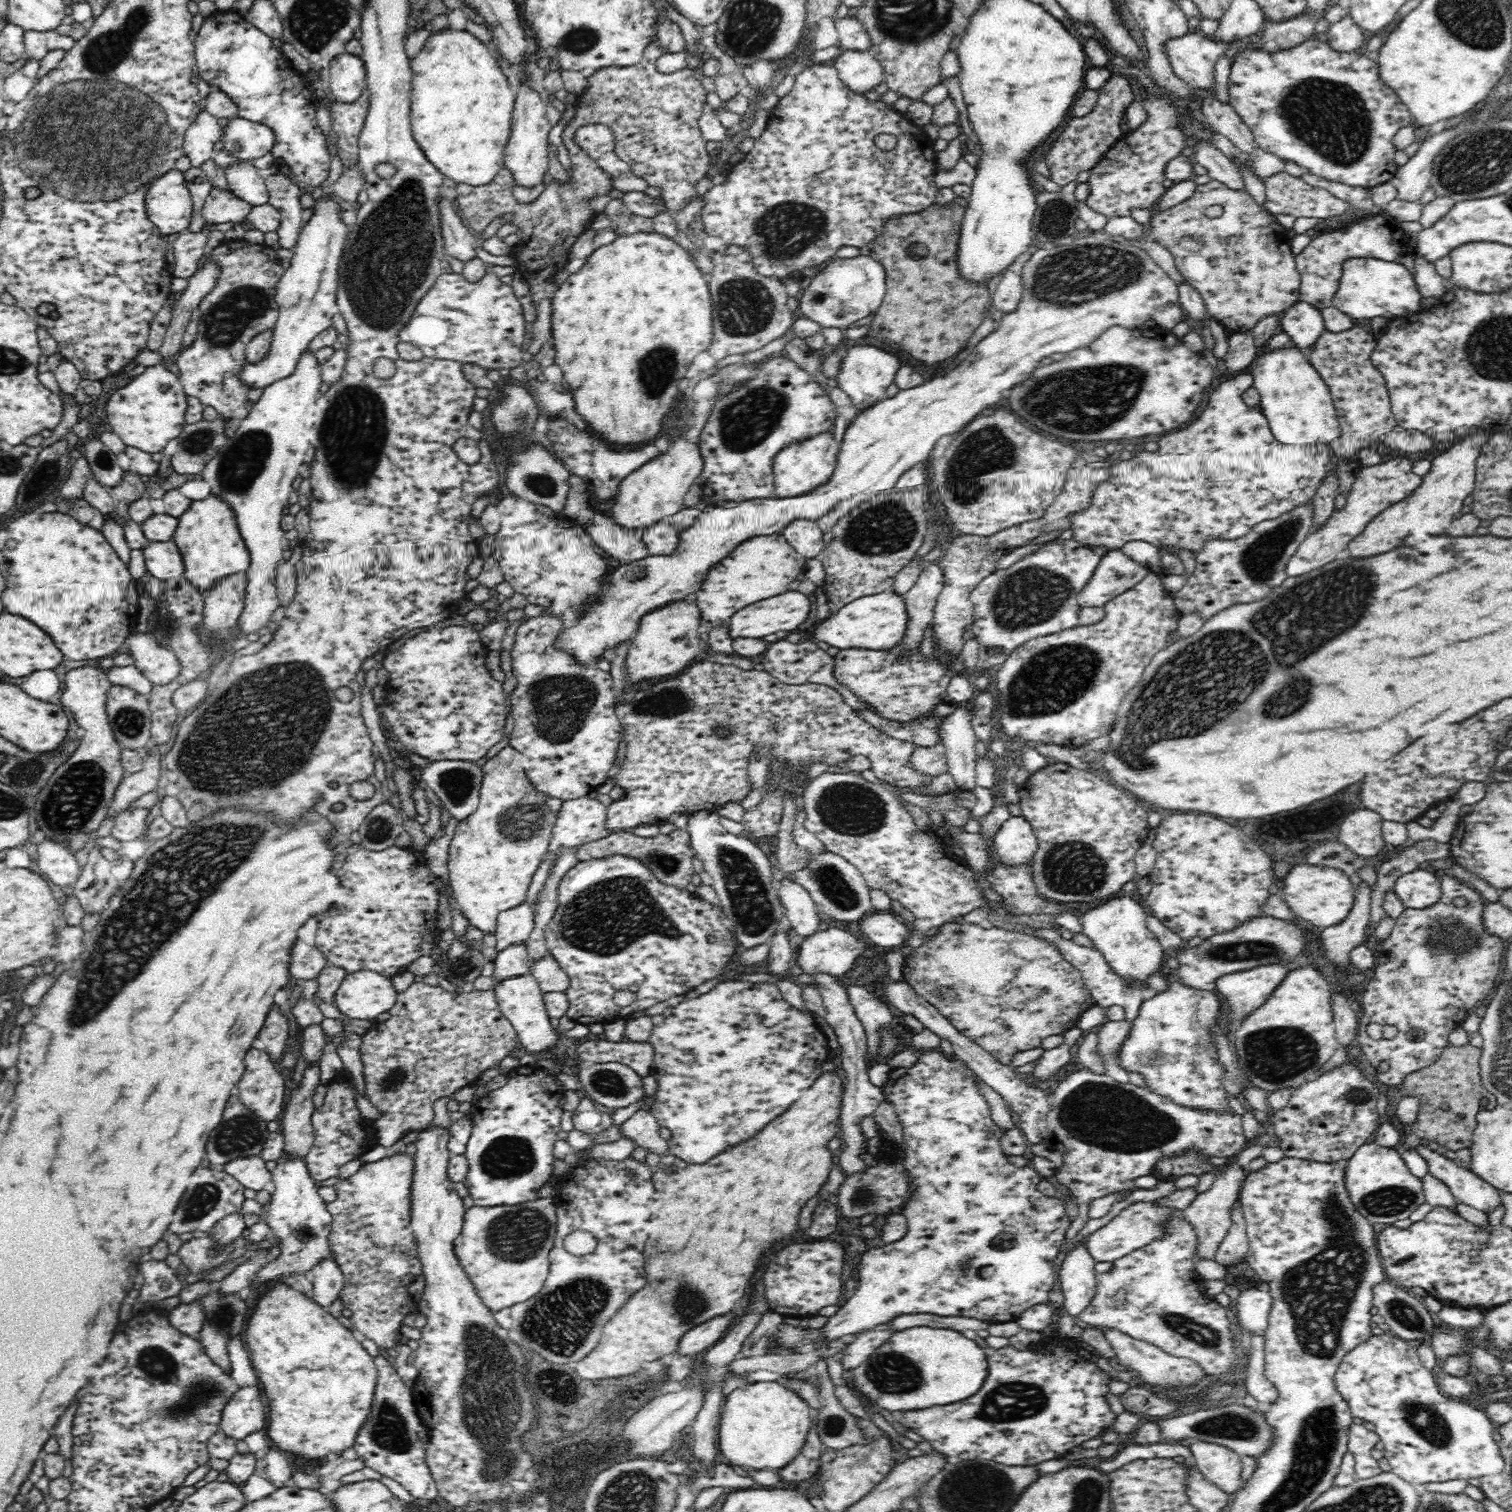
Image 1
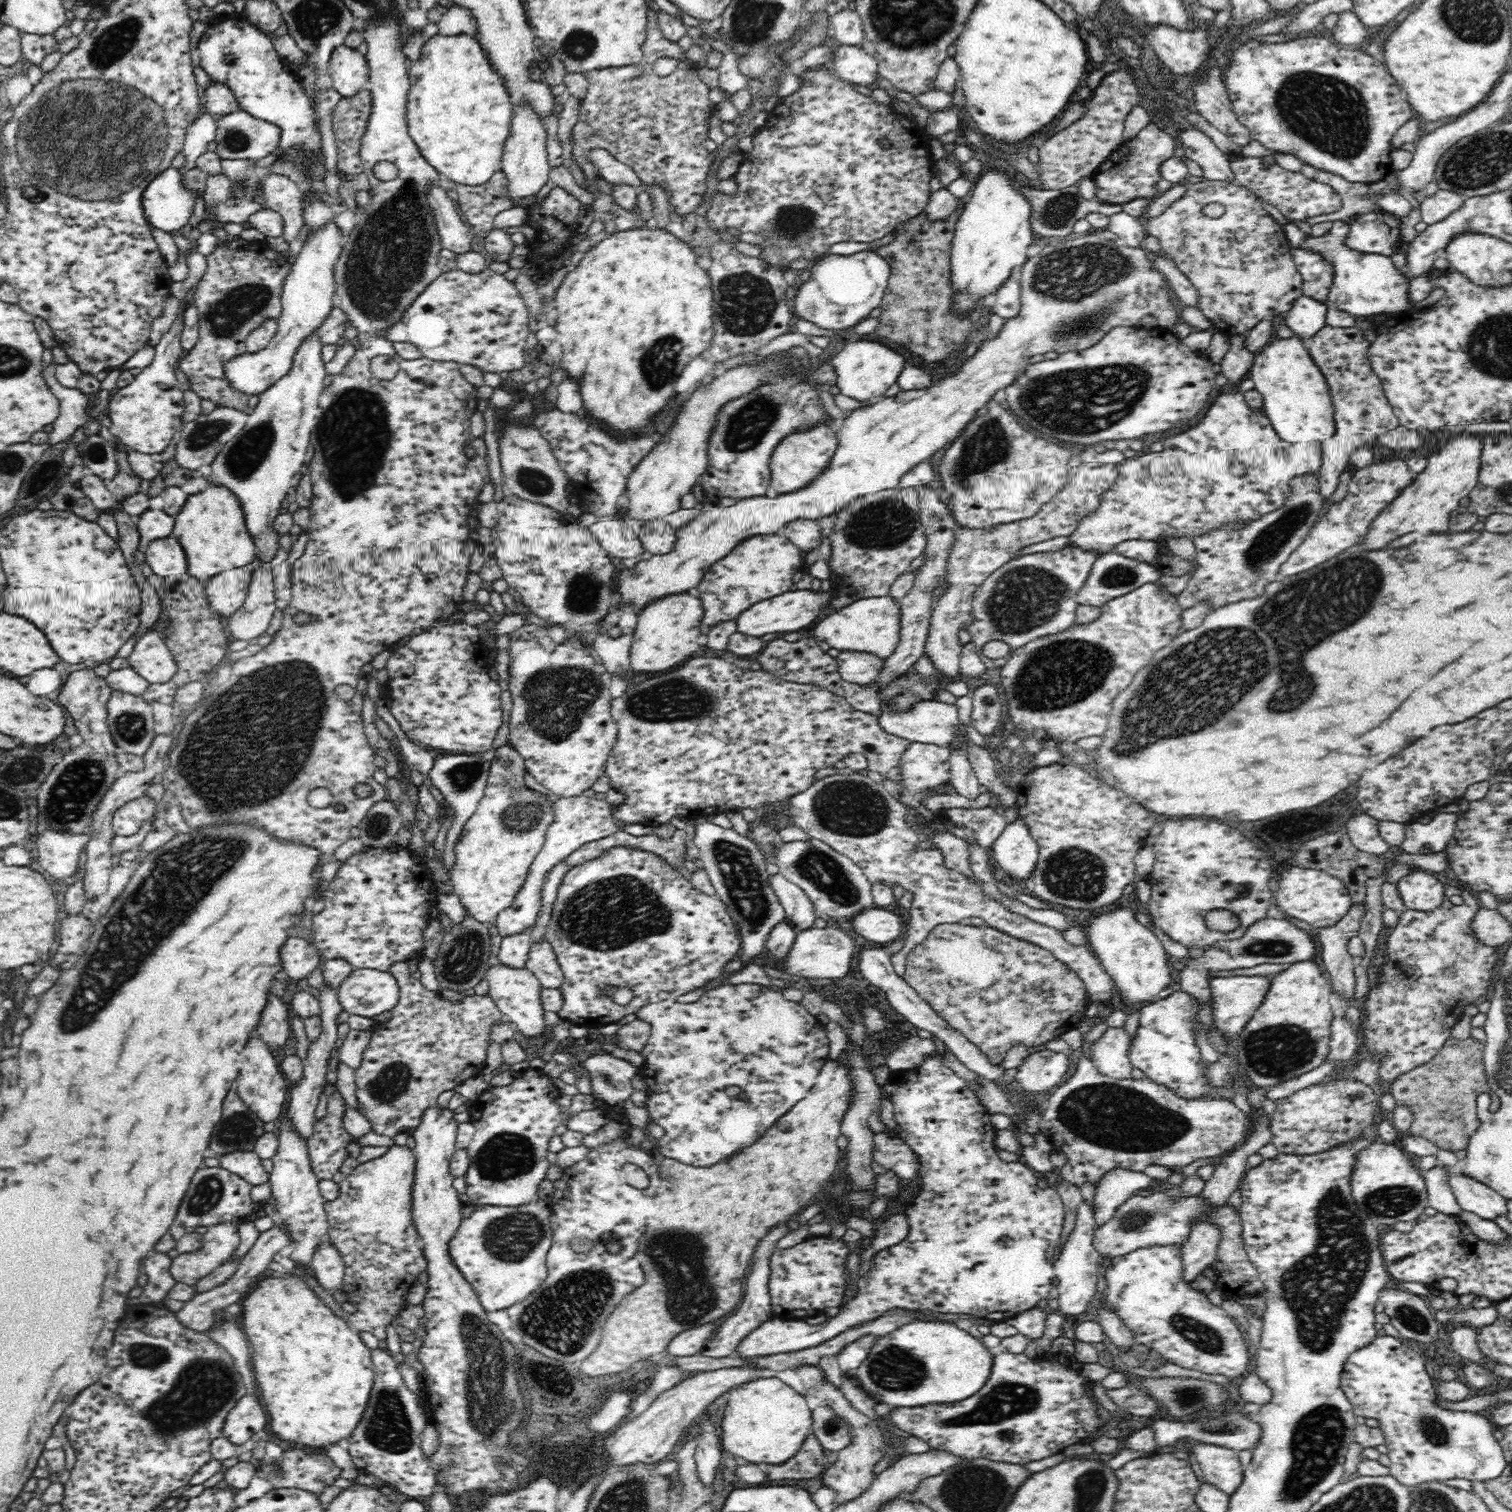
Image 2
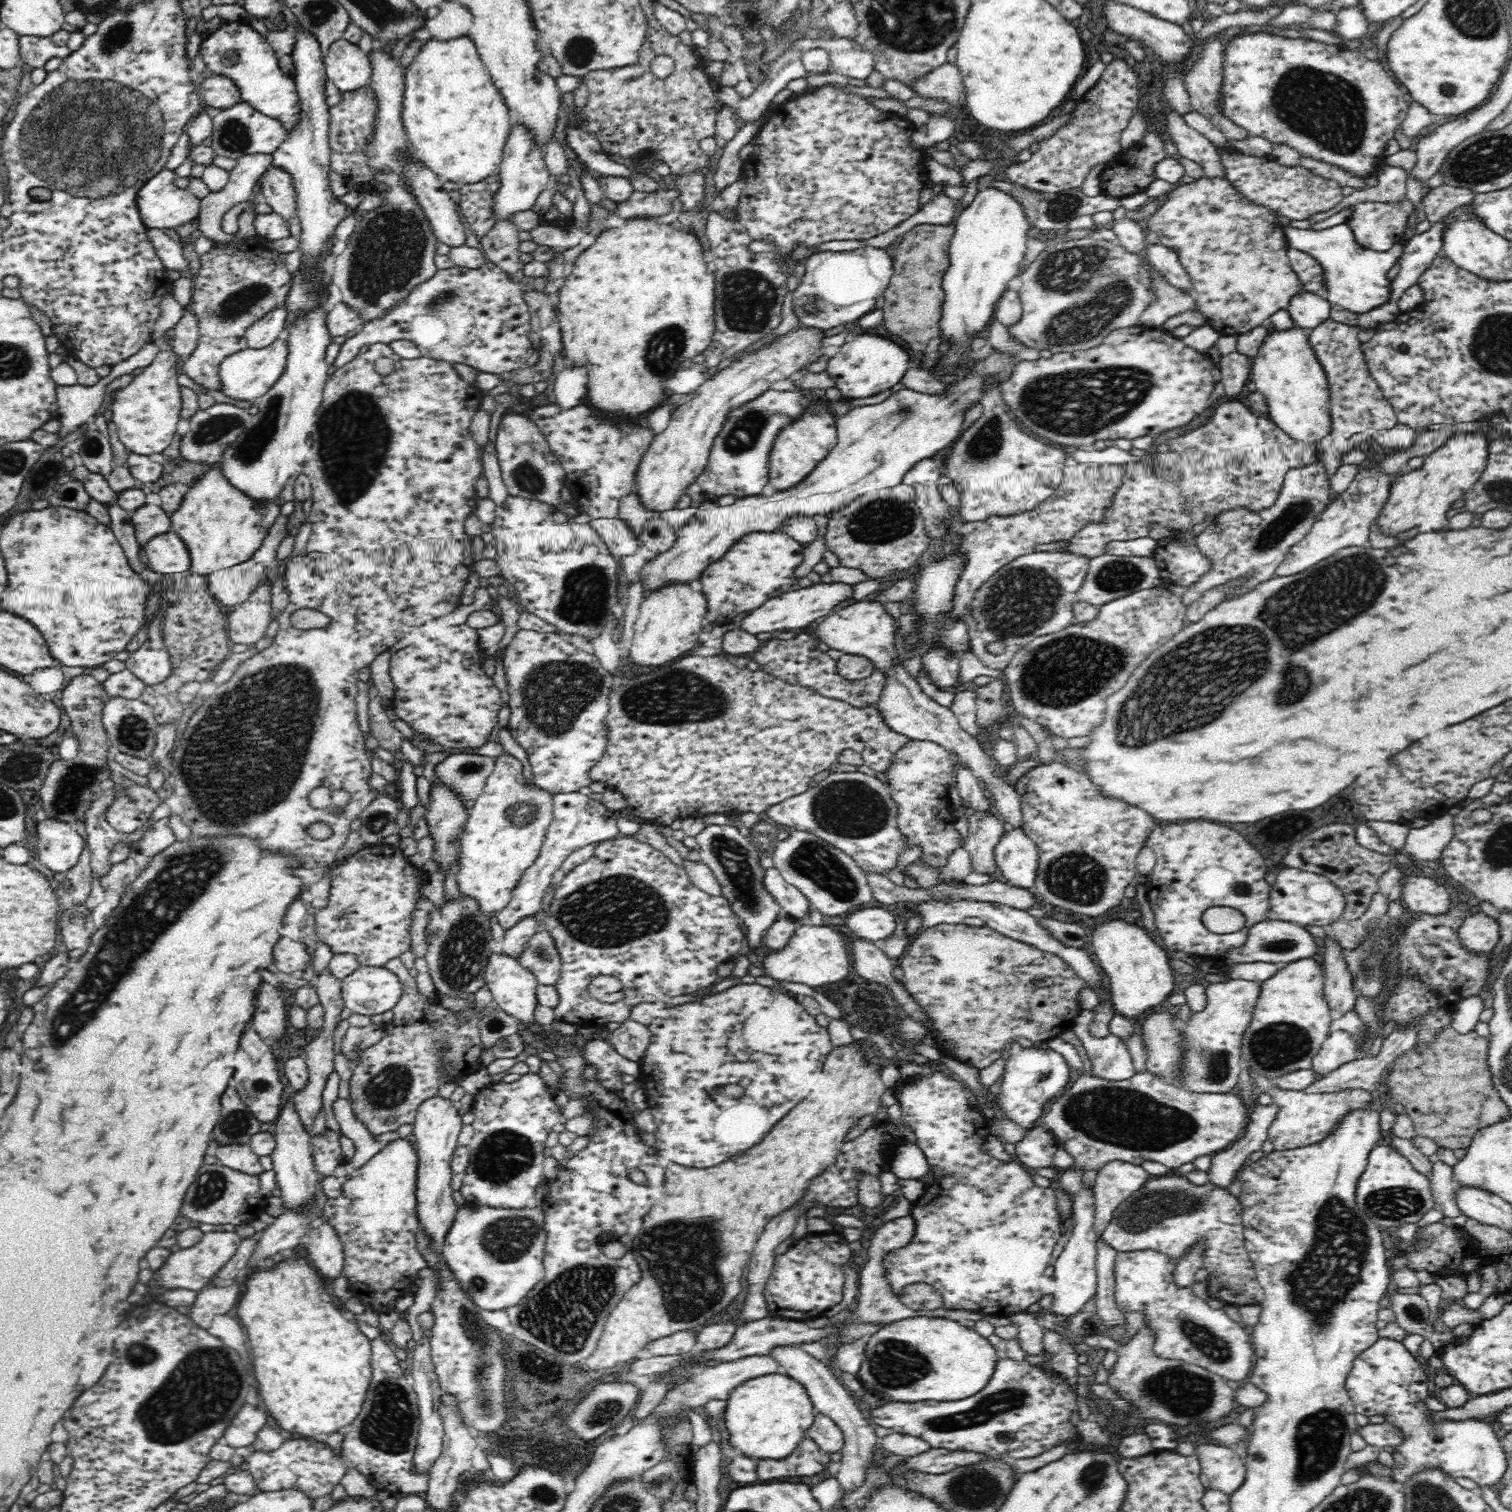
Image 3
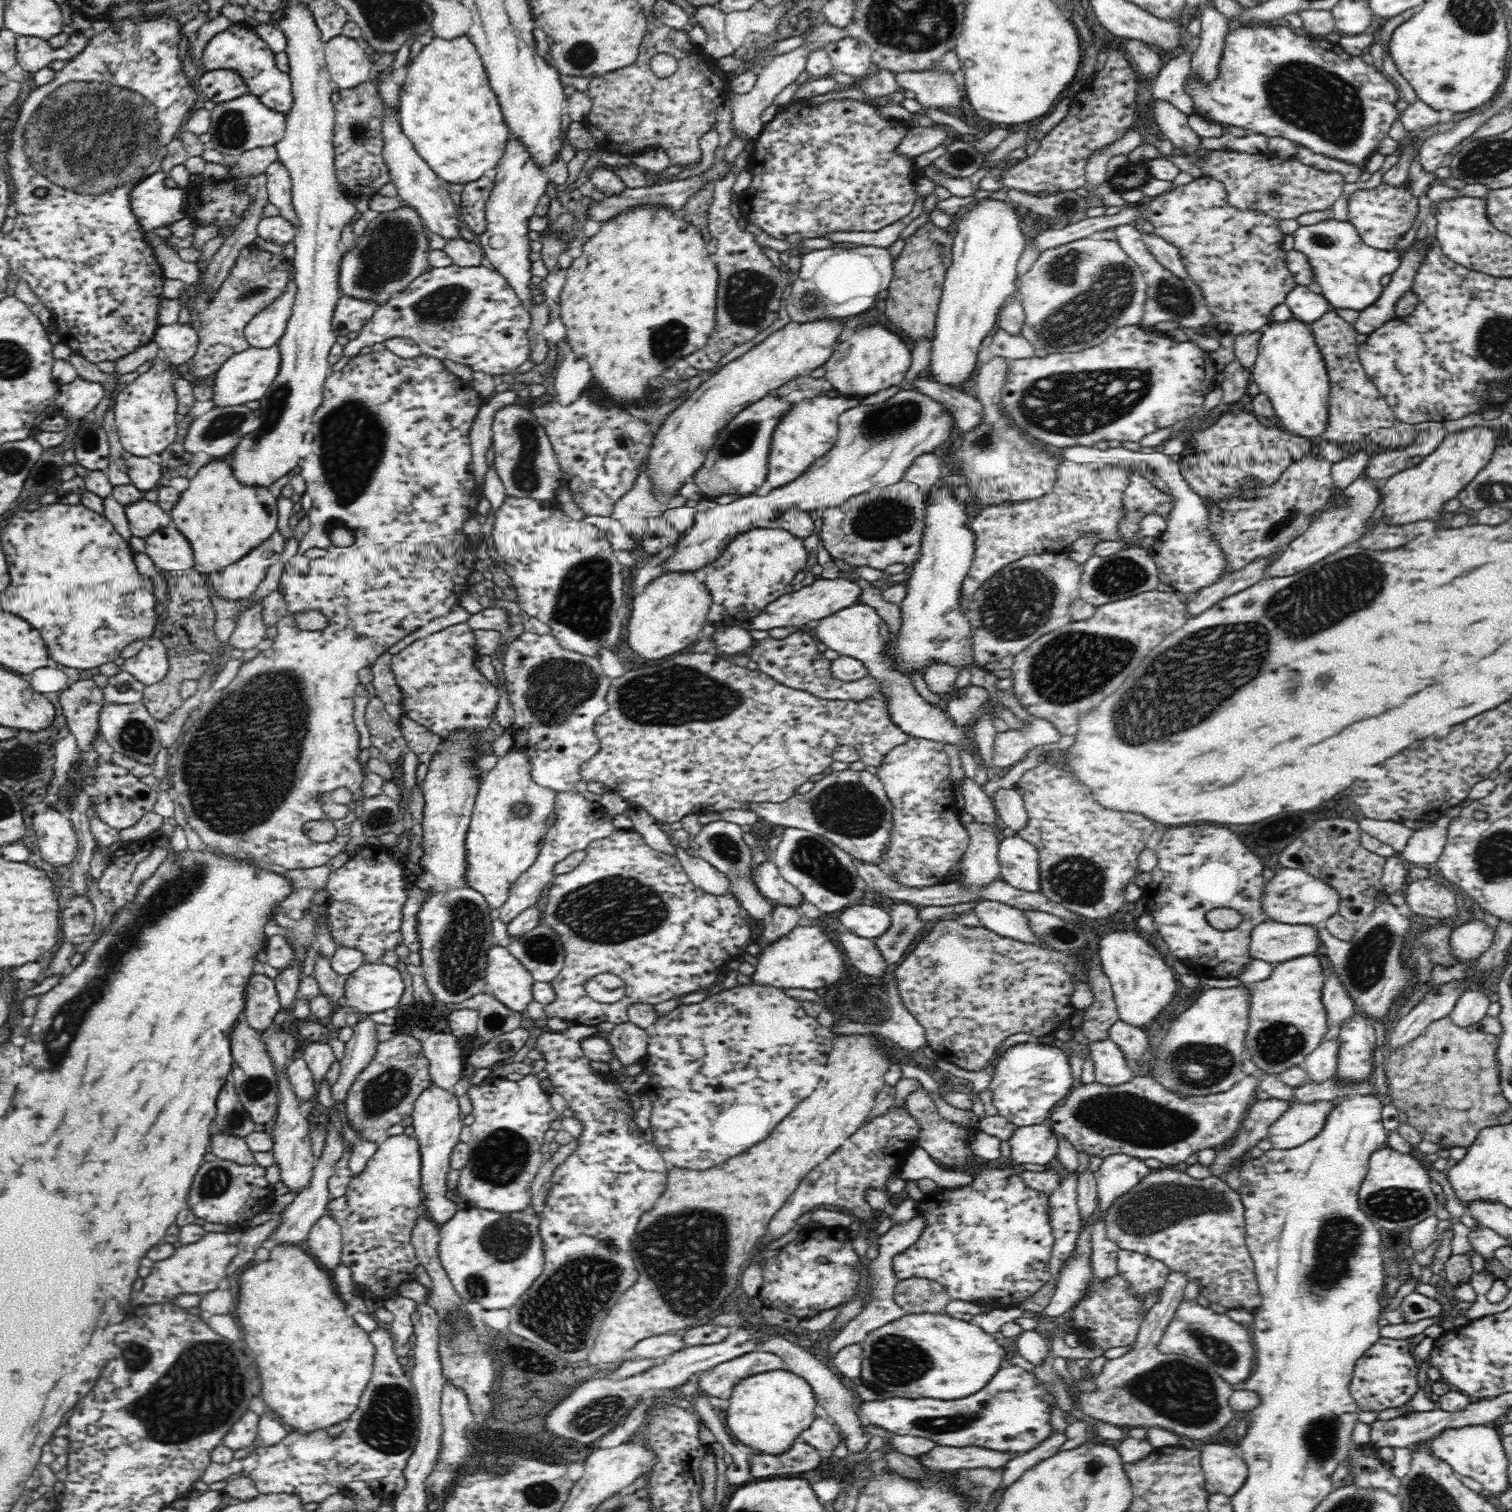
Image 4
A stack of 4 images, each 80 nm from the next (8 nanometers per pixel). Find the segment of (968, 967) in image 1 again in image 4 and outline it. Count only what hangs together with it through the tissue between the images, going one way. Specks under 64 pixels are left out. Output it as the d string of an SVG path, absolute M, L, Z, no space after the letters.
M948 918L934 921L910 956L893 971L893 976L904 1007L924 1027L934 1058L974 1072L986 1068L1008 1036L1018 1032L1044 1036L1055 1033L1059 1024L1070 1020L1070 996L1074 992L1072 972L1078 969L1080 971L1068 952L1020 942L982 926L964 926Z

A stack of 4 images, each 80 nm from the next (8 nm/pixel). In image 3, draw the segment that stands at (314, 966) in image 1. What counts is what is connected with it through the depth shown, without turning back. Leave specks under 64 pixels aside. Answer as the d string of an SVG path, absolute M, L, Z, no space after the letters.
M280 937L274 944L272 953L274 968L280 972L289 973L294 970L304 970L310 962L310 954L306 951L306 946L289 937Z

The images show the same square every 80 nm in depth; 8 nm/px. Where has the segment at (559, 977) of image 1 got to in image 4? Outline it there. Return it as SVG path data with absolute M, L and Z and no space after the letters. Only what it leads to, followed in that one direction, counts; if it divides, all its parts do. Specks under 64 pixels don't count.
M540 922L522 936L508 936L507 949L535 981L551 982L562 970L566 951L558 934Z

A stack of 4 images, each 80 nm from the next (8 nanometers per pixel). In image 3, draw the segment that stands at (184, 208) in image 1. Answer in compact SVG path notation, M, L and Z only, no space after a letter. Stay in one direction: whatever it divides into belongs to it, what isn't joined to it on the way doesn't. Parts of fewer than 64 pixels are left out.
M164 169L148 179L144 186L139 187L136 192L137 208L142 218L142 223L148 229L177 229L178 226L184 225L199 218L200 202L196 196L187 189L175 186L172 181L175 178L173 170Z

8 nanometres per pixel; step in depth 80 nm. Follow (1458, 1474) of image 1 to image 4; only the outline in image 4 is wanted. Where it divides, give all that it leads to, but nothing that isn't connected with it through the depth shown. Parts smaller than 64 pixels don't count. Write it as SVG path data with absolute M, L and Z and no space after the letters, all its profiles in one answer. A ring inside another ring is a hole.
M1414 1336L1402 1339L1380 1337L1364 1353L1354 1366L1353 1379L1351 1380L1350 1392L1354 1400L1358 1403L1359 1410L1366 1412L1368 1410L1386 1410L1386 1408L1398 1408L1404 1406L1418 1390L1418 1369L1419 1362L1414 1354L1410 1351L1412 1342L1409 1340ZM1486 1425L1465 1426L1446 1429L1436 1440L1426 1441L1431 1453L1445 1460L1457 1474L1469 1476L1477 1480L1488 1494L1500 1494L1511 1485L1508 1480L1507 1468L1509 1460L1502 1443L1502 1435L1494 1428Z

